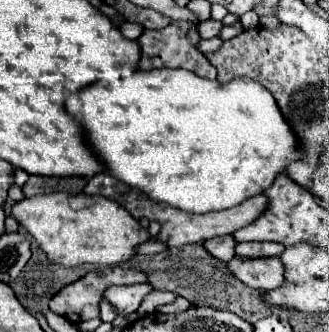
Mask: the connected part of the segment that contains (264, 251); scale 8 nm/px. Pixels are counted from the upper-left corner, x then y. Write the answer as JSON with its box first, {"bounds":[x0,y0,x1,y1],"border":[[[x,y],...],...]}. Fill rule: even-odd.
{"bounds":[236,243,282,259],"border":[[[238,243],[236,255],[240,259],[260,259],[260,257],[272,257],[282,255],[282,245],[278,243]]]}

